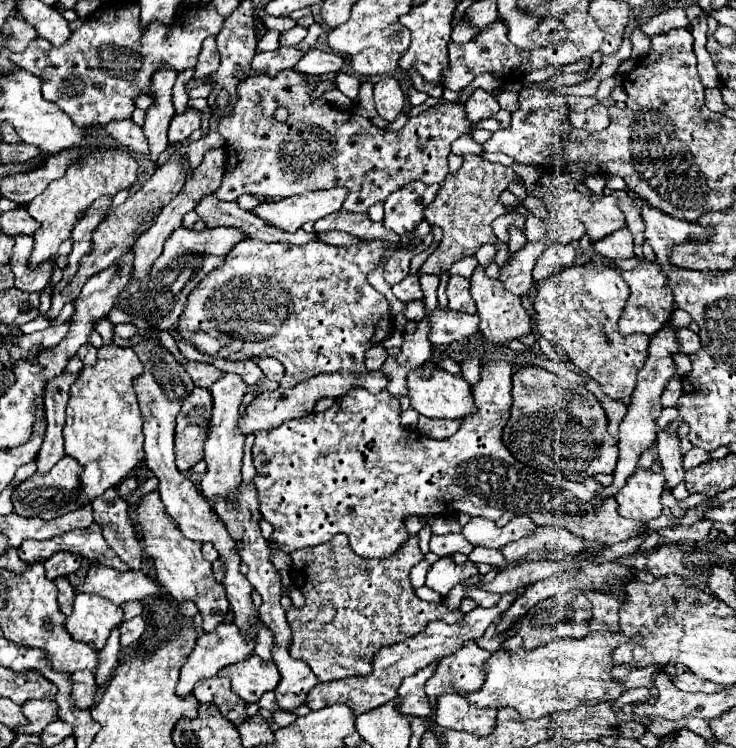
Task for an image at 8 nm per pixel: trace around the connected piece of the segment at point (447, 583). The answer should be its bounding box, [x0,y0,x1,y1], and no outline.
[426,556,478,596]

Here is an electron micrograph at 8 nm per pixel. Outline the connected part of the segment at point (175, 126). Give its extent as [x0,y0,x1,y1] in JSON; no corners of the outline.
[168,108,200,144]

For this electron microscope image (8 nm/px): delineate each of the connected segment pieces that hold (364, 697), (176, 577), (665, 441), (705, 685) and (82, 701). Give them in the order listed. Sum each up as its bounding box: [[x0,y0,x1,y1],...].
[[306,590,522,714],[136,492,228,632],[656,432,684,492],[674,672,720,694],[72,670,98,708]]

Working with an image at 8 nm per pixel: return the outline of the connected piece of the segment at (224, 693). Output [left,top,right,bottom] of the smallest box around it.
[194,676,248,726]

